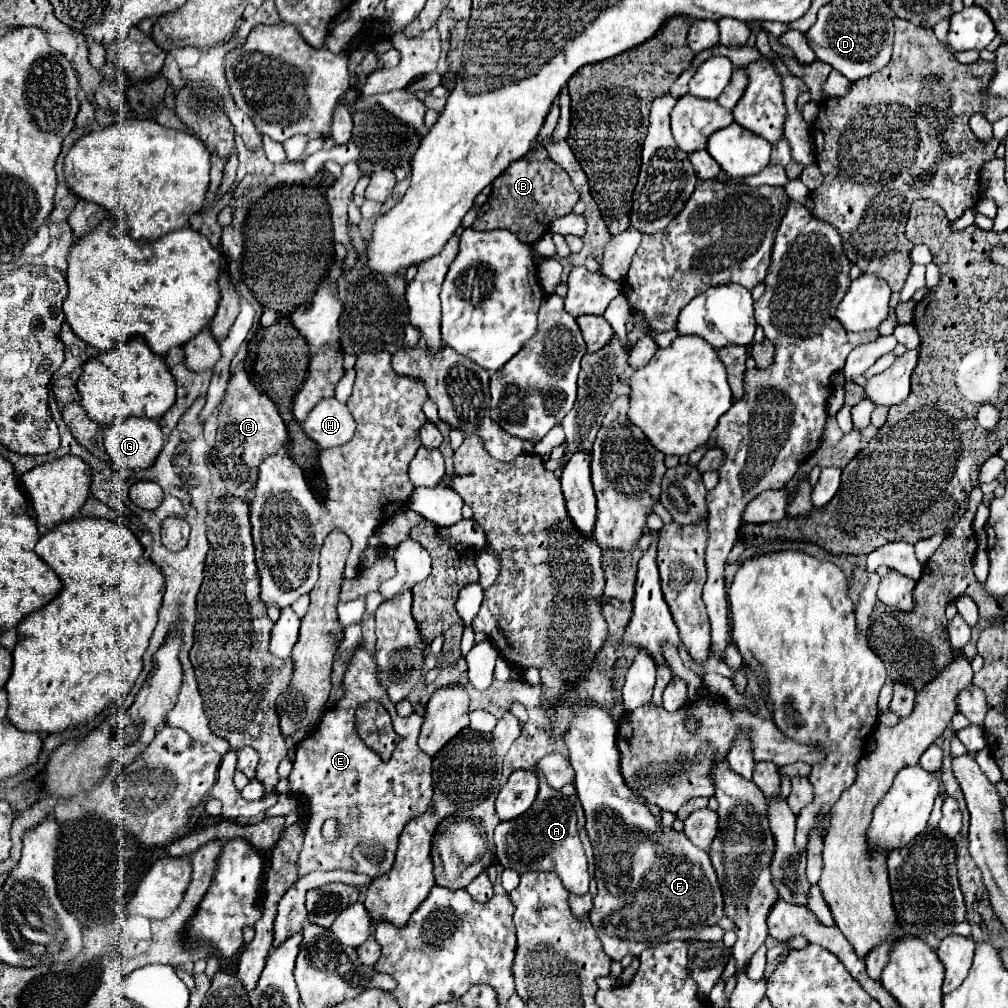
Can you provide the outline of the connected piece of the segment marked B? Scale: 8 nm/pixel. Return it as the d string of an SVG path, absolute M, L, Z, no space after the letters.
M535 144L529 156L513 162L503 176L499 176L491 184L491 194L487 202L477 212L473 222L475 230L493 230L507 228L511 230L523 244L535 244L547 230L549 224L559 218L571 214L575 202L579 200L579 192L573 188L569 174L555 164L541 144Z

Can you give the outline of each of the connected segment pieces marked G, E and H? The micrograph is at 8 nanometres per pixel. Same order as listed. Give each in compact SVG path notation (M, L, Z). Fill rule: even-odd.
M125 418L105 428L105 450L115 470L141 470L153 466L163 448L157 420Z
M357 650L343 684L347 686L345 698L329 708L319 726L297 744L289 776L291 794L303 794L309 802L309 822L297 858L297 874L305 876L313 870L351 870L379 878L387 874L395 862L397 842L405 824L419 818L433 796L431 760L417 746L423 716L397 716L387 690L377 682L375 662L363 650ZM367 700L377 700L385 706L393 720L393 730L401 736L401 742L397 742L387 762L369 750L355 732L355 710ZM329 818L337 820L339 838L335 842L327 842L321 836L321 828Z
M337 398L321 400L301 426L319 450L343 446L353 438L355 432L355 420L347 404L339 402Z

